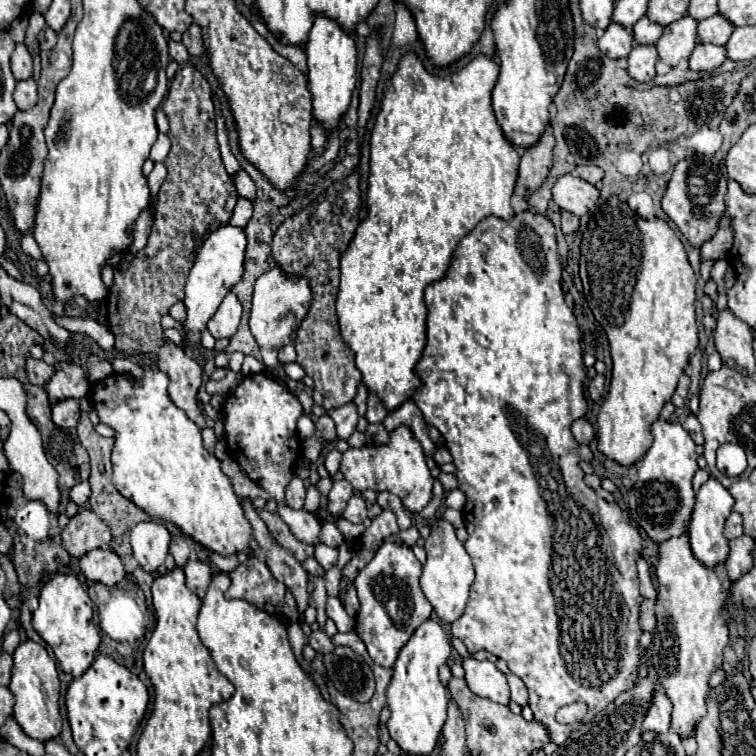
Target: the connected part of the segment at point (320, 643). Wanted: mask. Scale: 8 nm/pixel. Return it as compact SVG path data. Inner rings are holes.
M322 630L312 632L312 636L308 638L308 644L310 644L316 652L320 652L320 654L324 654L324 652L332 652L332 650L334 650L334 644L330 642L330 638L328 638Z

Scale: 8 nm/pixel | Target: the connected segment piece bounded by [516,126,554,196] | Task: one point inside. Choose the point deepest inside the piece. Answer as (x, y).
(535, 162)

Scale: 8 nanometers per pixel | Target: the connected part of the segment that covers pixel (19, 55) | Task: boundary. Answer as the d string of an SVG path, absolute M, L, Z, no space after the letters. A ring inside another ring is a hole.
M18 44L12 54L12 74L16 80L28 80L32 76L32 56L24 44Z

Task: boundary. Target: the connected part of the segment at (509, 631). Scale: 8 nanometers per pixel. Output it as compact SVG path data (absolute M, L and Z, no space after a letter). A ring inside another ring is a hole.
M524 210L516 214L512 220L500 220L498 216L484 218L468 236L460 240L460 244L454 250L452 262L446 270L446 276L428 284L424 290L424 302L428 306L428 340L426 348L422 352L422 358L418 360L414 372L420 378L420 386L412 394L412 400L422 410L424 420L434 426L442 438L446 448L452 454L452 464L458 468L458 488L466 494L466 504L462 508L464 524L468 530L468 540L464 542L464 548L468 556L474 562L476 580L470 588L470 598L466 604L464 614L452 622L452 634L458 636L470 654L478 650L488 650L502 658L510 672L524 680L528 692L530 692L530 708L534 712L534 718L542 724L546 724L550 732L550 740L562 746L572 730L576 730L580 724L590 722L594 714L604 710L614 698L618 698L622 692L634 686L638 668L642 662L642 654L638 648L638 638L642 634L638 626L638 606L642 602L642 596L638 592L640 578L638 578L638 560L640 560L640 544L642 538L630 522L624 522L620 518L616 506L606 506L606 510L600 508L598 496L592 488L588 488L582 480L584 472L580 470L580 454L578 454L578 442L574 440L570 432L570 424L586 414L586 398L582 382L586 378L584 366L582 366L582 346L580 346L580 328L576 324L576 318L572 310L564 302L564 292L560 284L562 264L558 256L558 244L556 244L556 230L554 224L544 214L536 214L532 210ZM572 702L584 702L588 706L588 716L570 726L562 726L554 720L558 708Z

